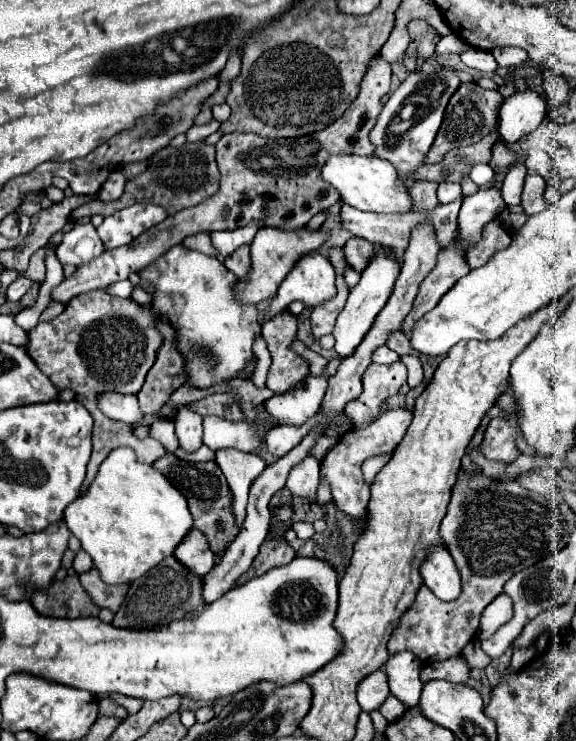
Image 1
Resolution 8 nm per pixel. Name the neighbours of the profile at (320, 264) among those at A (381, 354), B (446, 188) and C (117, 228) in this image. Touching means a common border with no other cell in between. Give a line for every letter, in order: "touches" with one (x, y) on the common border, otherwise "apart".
A: apart
B: apart
C: apart

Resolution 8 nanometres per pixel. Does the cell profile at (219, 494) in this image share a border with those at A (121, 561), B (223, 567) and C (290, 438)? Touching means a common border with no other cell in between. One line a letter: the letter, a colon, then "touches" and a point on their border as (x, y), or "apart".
A: touches (178, 491)
B: touches (231, 543)
C: apart

